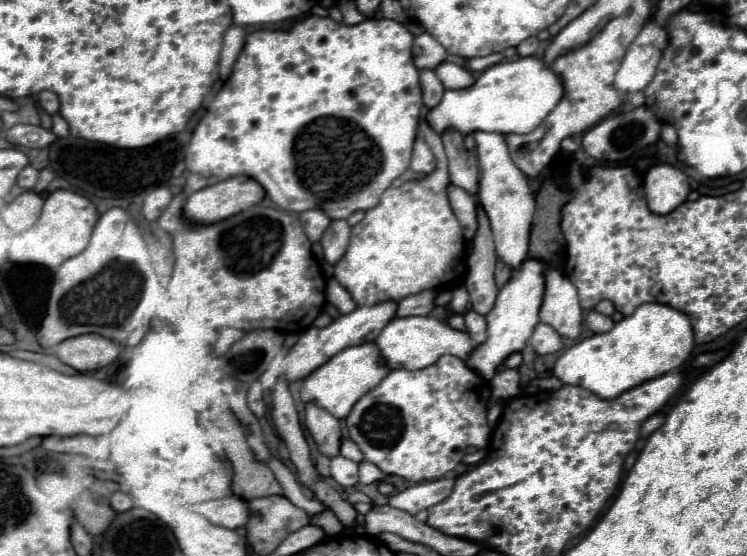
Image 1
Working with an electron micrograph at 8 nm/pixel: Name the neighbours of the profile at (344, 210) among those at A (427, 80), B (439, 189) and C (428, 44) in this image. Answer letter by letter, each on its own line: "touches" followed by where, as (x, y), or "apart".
A: touches (420, 88)
B: touches (418, 122)
C: touches (412, 57)

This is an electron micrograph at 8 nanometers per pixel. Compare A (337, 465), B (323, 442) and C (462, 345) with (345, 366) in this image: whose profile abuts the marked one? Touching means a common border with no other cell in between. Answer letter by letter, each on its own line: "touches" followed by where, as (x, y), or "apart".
A: apart
B: touches (325, 409)
C: touches (380, 357)

